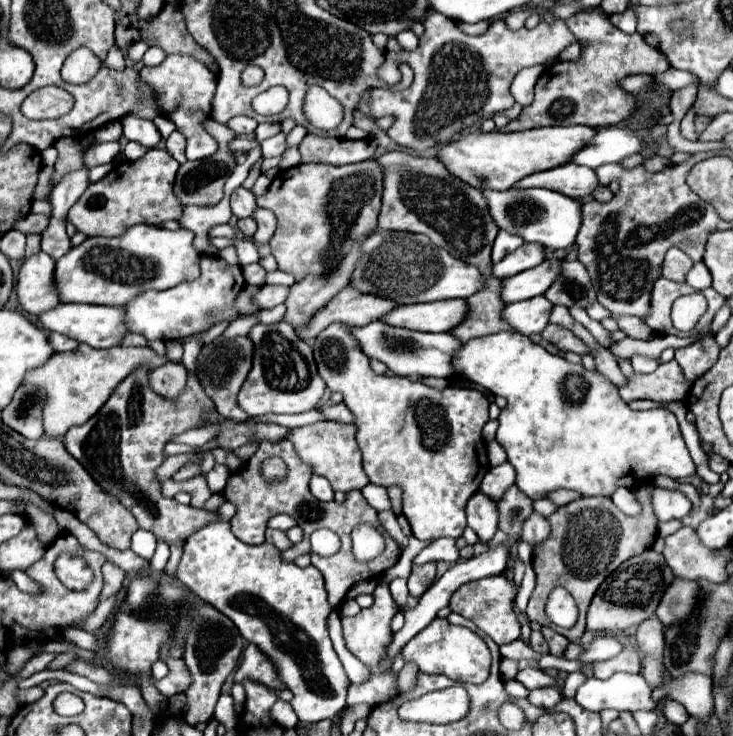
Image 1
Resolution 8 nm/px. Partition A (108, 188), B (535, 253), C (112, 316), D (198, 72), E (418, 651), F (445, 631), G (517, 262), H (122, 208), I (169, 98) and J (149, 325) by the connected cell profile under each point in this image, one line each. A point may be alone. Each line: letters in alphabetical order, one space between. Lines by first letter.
A H
B G
C
D I
E F
J

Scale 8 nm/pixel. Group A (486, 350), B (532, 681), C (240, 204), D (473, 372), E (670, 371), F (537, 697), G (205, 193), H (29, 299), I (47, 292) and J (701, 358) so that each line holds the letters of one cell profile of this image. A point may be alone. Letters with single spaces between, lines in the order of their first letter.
A D
B
C
E
F
G
H I
J

